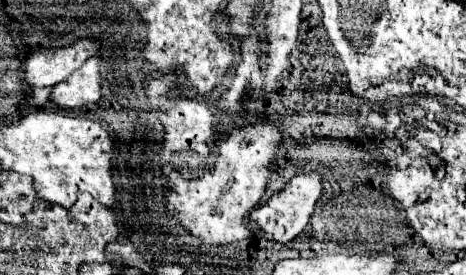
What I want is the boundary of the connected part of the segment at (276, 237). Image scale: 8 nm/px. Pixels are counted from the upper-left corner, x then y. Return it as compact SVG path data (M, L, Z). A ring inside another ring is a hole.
M302 173L302 175L296 175L282 191L274 193L266 205L258 207L252 211L250 219L252 223L258 223L258 229L260 229L260 235L268 241L276 241L276 243L288 243L292 239L296 239L304 227L308 225L308 219L314 211L314 205L316 205L316 199L322 195L322 183L320 183L320 173Z

